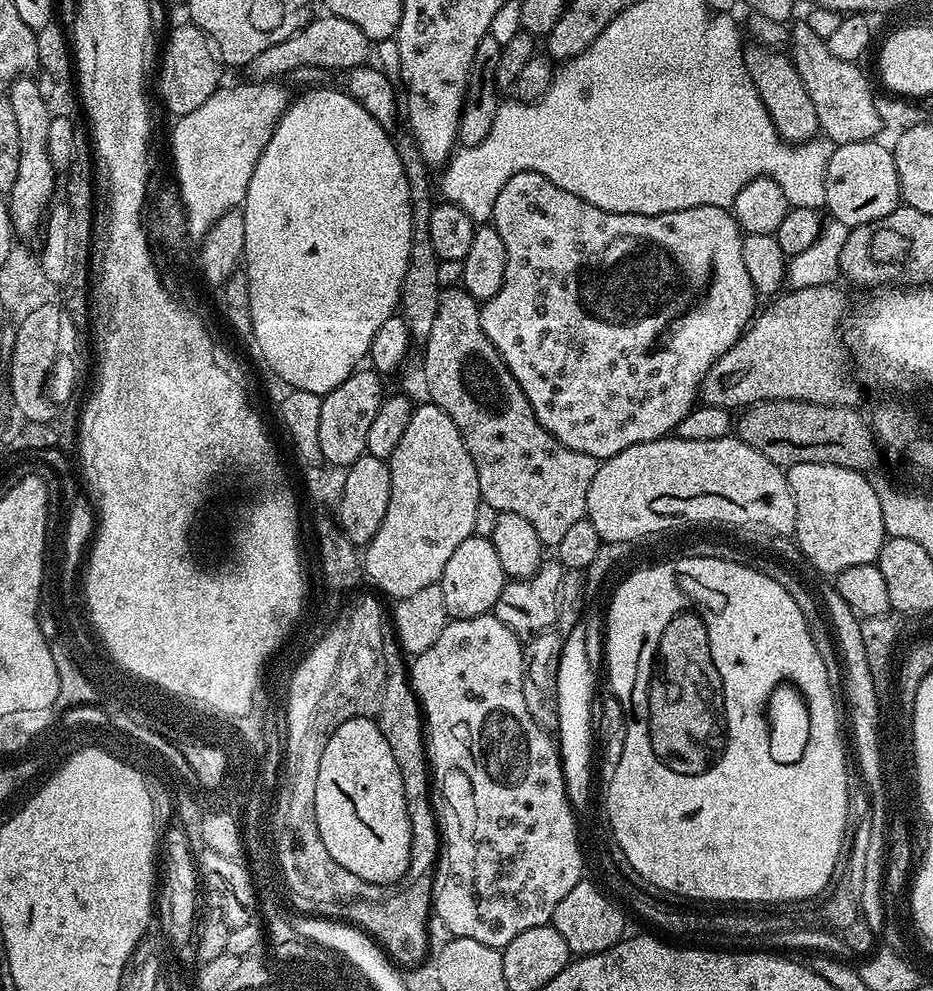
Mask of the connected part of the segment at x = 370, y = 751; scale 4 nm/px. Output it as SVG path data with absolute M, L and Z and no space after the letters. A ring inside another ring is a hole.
M362 717L343 722L326 740L319 763L317 789L314 797L317 811L318 834L330 850L330 858L350 874L356 874L368 883L389 886L395 880L405 879L410 862L411 824L407 817L406 798L403 797L402 776L394 762L390 742L372 720Z

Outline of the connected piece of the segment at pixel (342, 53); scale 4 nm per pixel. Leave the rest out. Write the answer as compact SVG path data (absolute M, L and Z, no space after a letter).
M323 14L309 19L303 29L295 32L286 42L278 42L278 46L270 46L270 50L262 50L258 58L246 65L246 72L253 81L272 82L284 78L287 72L296 72L299 68L340 68L347 70L360 65L367 65L370 41L354 22L346 22L346 18L338 18L331 14Z

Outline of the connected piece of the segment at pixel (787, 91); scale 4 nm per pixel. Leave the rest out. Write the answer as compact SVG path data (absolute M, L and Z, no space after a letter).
M748 46L744 50L744 61L758 90L758 98L762 98L780 139L785 142L811 141L820 126L818 114L814 114L814 102L810 102L810 94L806 94L806 86L802 86L802 78L798 78L791 55L771 48Z

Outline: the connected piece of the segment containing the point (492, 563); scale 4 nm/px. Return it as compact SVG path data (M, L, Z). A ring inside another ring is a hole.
M475 534L466 537L458 546L458 550L450 554L450 562L446 562L446 570L440 579L449 617L454 620L465 620L491 613L505 583L502 562L498 562L498 550L494 550L491 539Z

